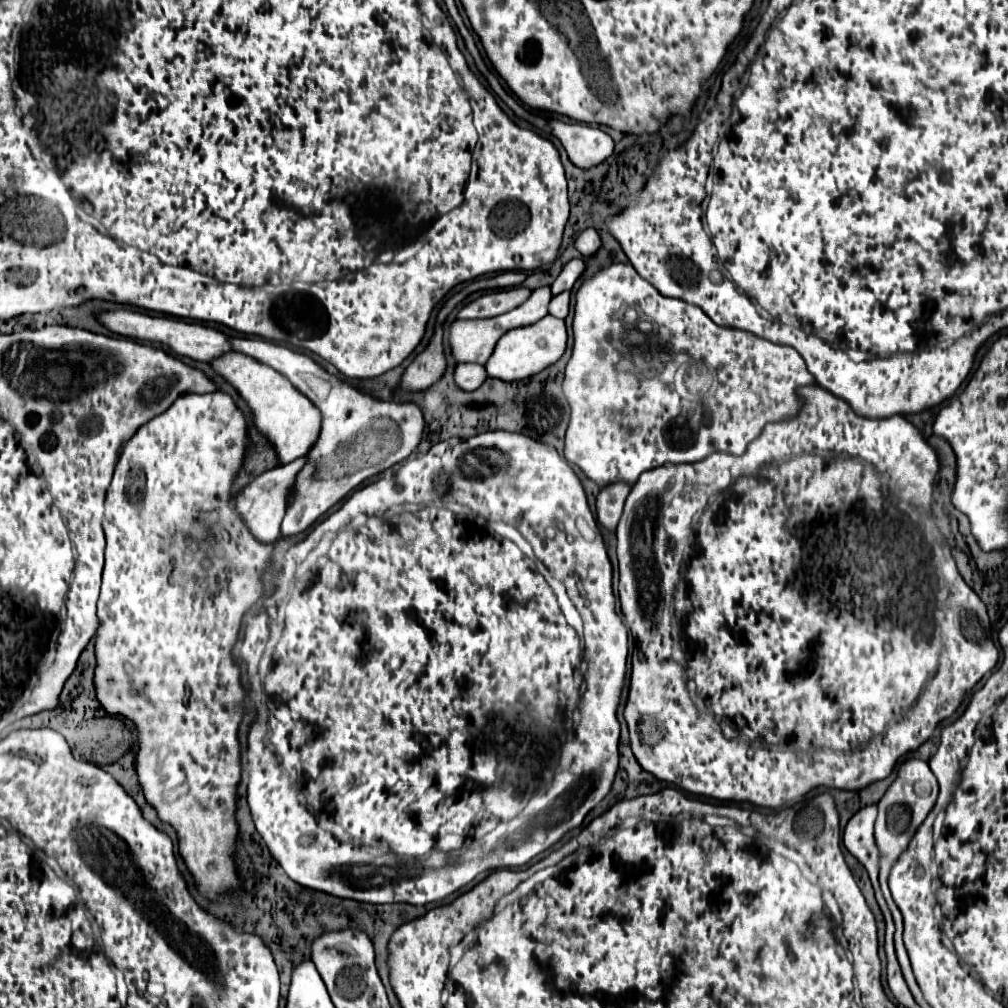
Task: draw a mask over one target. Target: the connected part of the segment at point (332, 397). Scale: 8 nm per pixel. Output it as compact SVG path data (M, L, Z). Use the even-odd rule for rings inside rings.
M231 339L231 345L235 351L255 357L257 361L267 363L275 371L283 373L301 393L305 393L305 397L313 401L313 405L319 407L323 415L321 437L317 445L309 451L307 455L309 461L303 467L303 471L297 475L297 481L293 485L291 501L285 519L281 523L283 537L303 533L323 513L327 513L333 505L337 505L349 491L353 491L365 479L379 475L389 467L405 461L417 449L423 435L425 419L415 403L373 401L373 397L365 397L365 393L357 393L357 389L353 389L349 383L327 373L319 363L315 363L305 353L293 351L289 347L271 341ZM381 417L389 417L397 425L397 433L389 435L389 449L379 449L379 457L373 457L377 455L377 449L371 449L371 445L387 445L387 441L377 439L377 433L371 433L371 429L375 429L377 419Z

